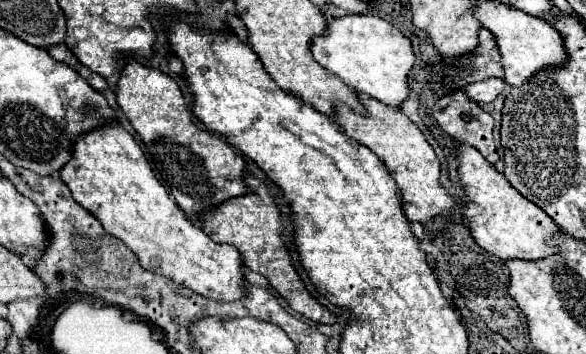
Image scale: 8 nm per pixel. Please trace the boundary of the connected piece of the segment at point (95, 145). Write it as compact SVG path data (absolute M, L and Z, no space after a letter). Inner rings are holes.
M105 126L79 138L73 146L73 158L61 168L61 180L111 236L123 240L137 254L145 270L169 276L173 282L215 302L233 302L245 296L241 252L229 244L213 242L203 228L187 218L155 178L141 146L123 126Z

